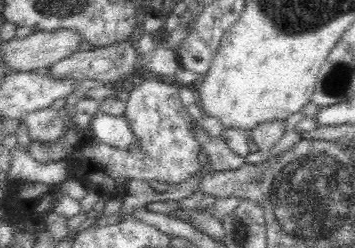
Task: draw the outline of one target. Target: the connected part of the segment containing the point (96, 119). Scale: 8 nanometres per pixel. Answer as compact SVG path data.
M98 111L93 116L88 129L94 134L96 140L117 150L135 150L135 148L141 150L139 141L135 139L134 132L124 117L110 116Z

